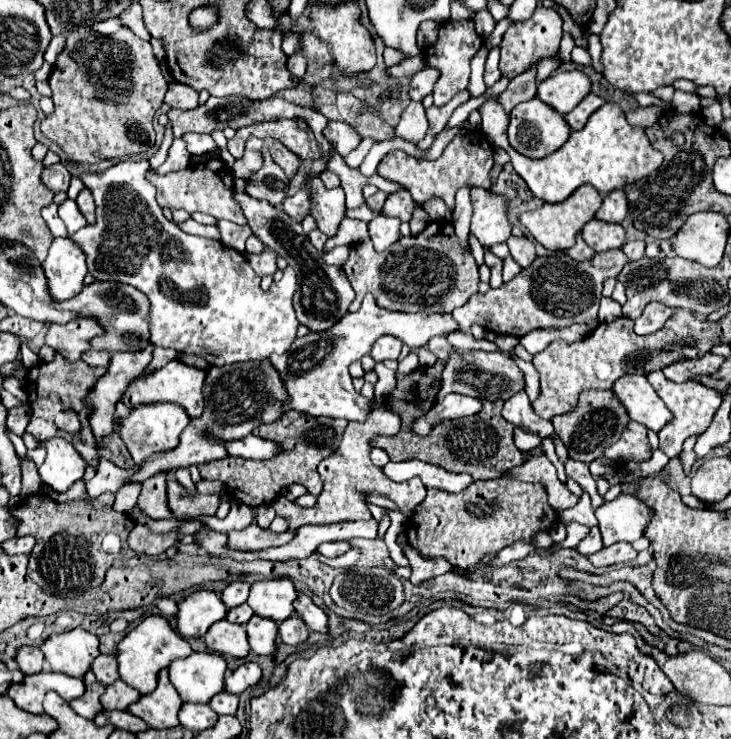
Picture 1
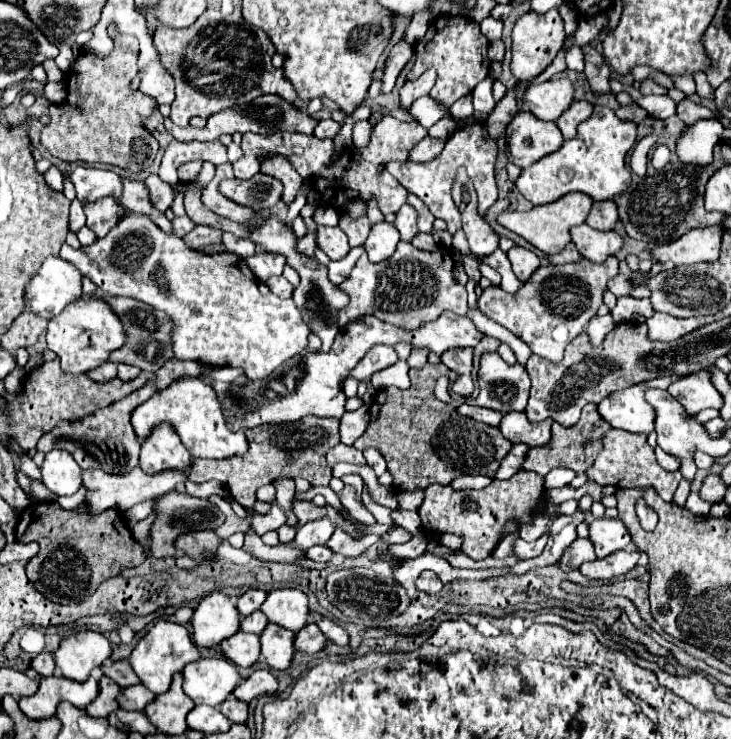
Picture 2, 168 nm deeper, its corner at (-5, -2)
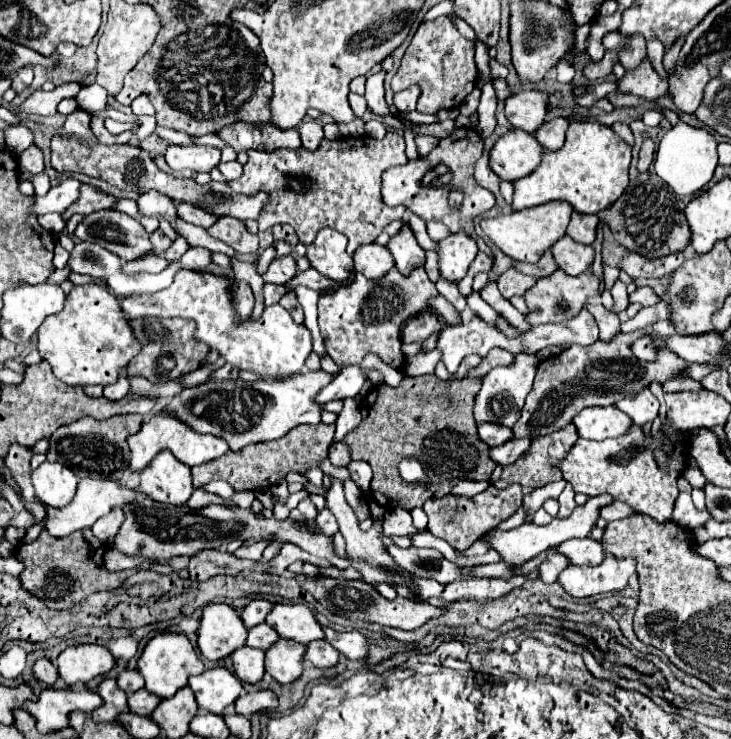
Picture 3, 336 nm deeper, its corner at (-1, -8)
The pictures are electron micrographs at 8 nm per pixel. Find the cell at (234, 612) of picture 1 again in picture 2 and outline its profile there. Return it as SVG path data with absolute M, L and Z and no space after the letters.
M258 610L258 612L254 612L242 620L242 630L252 632L252 634L262 634L266 624L268 624L268 618Z

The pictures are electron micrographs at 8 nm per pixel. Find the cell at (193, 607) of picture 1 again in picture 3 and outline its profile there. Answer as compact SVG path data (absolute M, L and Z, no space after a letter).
M208 604L200 618L198 648L204 658L220 660L230 656L236 648L244 646L246 628L228 604Z

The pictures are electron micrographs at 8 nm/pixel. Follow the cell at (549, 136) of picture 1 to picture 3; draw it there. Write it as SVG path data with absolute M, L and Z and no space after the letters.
M510 128L494 144L490 152L490 168L502 180L518 180L538 168L542 154L544 148L538 144L534 134L520 128Z

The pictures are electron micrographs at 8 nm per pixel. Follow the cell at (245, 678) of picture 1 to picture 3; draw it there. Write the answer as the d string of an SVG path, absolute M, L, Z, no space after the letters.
M272 690L248 692L236 700L236 712L242 716L250 716L250 714L262 712L262 710L274 710L276 706L278 706L278 698Z

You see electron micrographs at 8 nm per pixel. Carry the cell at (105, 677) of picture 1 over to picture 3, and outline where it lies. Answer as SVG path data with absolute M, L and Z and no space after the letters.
M122 670L118 674L116 682L118 682L118 688L124 690L126 694L132 694L132 692L144 688L144 680L142 680L142 676L140 676L138 670Z

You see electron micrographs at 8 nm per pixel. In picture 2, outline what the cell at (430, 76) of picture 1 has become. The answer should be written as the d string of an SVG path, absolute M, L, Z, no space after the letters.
M426 70L420 78L412 80L412 82L406 82L402 88L400 88L400 102L402 106L410 106L416 98L420 96L426 96L430 92L430 88L434 86L434 80L436 80L436 74L434 70Z

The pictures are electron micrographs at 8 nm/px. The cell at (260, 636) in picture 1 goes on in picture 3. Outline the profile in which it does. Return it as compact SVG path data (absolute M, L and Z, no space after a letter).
M280 638L266 650L266 672L278 680L280 684L290 684L302 674L302 658L304 658L304 646Z

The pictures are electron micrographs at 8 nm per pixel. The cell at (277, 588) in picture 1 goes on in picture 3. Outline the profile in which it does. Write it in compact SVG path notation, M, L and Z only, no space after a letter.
M274 604L266 616L266 624L272 626L278 636L292 638L300 644L324 638L320 624L306 604Z

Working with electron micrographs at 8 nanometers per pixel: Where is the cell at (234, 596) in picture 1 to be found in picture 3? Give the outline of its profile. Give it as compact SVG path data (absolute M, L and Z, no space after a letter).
M254 598L254 600L252 600L248 606L244 606L244 610L242 610L242 622L244 622L244 626L246 626L246 628L252 628L252 626L264 622L266 612L270 612L270 608L272 608L272 602L268 602L268 600L264 600L264 598Z

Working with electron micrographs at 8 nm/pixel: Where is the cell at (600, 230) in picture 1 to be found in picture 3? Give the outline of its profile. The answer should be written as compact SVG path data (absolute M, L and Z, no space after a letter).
M570 236L560 238L552 246L552 252L554 252L554 260L556 260L558 268L562 268L570 276L578 276L578 274L586 272L594 262L594 248L580 244L580 242L572 240Z

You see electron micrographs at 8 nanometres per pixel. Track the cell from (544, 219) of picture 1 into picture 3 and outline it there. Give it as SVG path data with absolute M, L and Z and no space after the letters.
M546 202L540 206L528 208L528 210L512 212L508 216L496 216L496 218L482 220L480 226L482 226L484 234L504 254L512 256L514 260L522 260L522 262L538 262L542 258L542 254L548 248L552 248L552 244L566 234L572 212L574 212L574 208L568 202Z

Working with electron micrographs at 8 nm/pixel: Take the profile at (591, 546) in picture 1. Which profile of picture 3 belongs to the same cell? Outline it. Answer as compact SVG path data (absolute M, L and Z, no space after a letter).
M550 554L542 564L540 564L540 580L544 580L544 582L556 582L556 578L558 578L558 574L566 568L566 566L570 566L570 560L566 558L566 556L562 556L562 554Z

